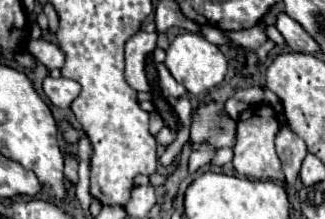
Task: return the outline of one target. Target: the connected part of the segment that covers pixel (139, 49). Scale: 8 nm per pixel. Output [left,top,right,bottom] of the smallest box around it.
[125,31,157,93]

